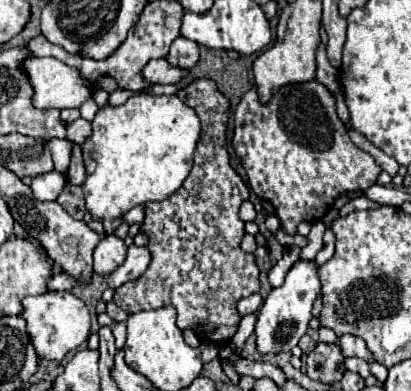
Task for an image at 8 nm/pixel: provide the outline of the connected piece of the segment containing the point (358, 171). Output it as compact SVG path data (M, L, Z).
M315 79L281 87L273 93L269 103L261 103L257 87L249 89L235 111L233 149L247 173L247 181L253 193L275 207L281 229L289 235L297 235L297 225L301 221L321 219L341 193L365 191L367 187L375 185L381 173L381 167L375 163L375 159L349 139L343 121L337 117L333 95Z

